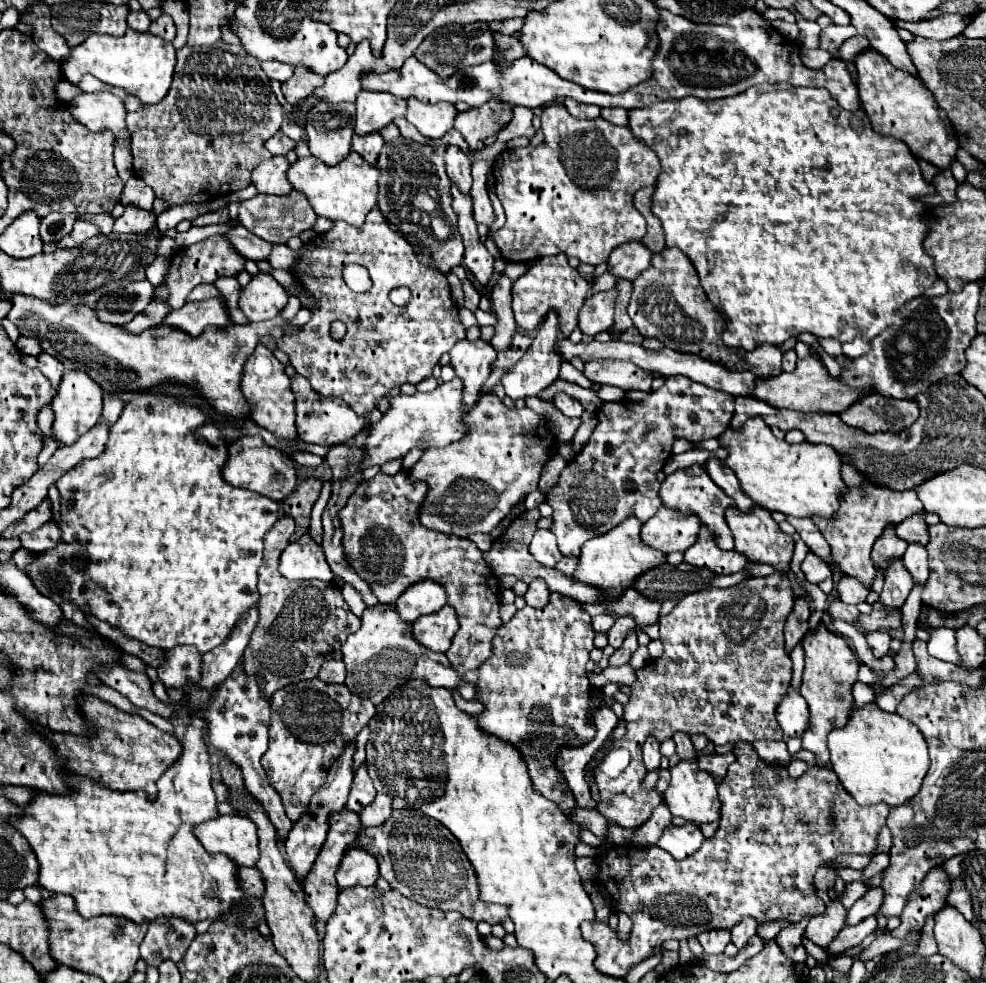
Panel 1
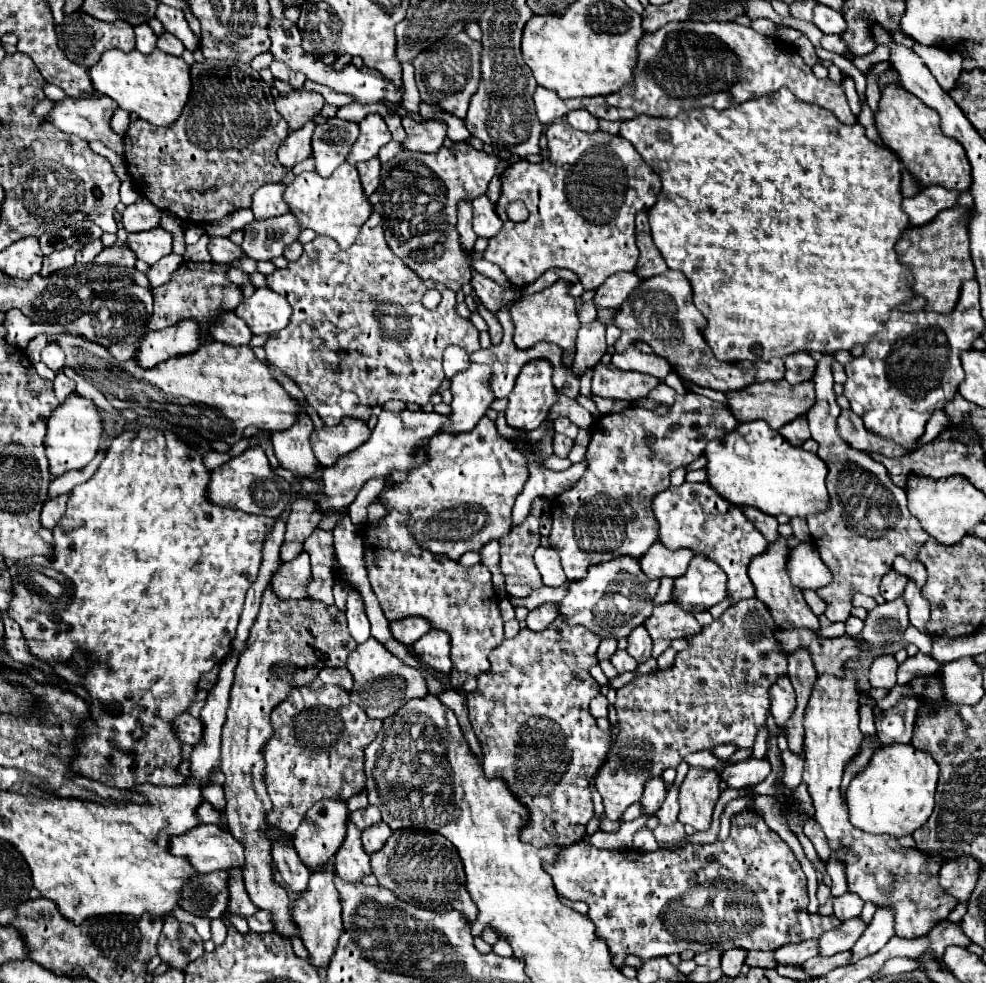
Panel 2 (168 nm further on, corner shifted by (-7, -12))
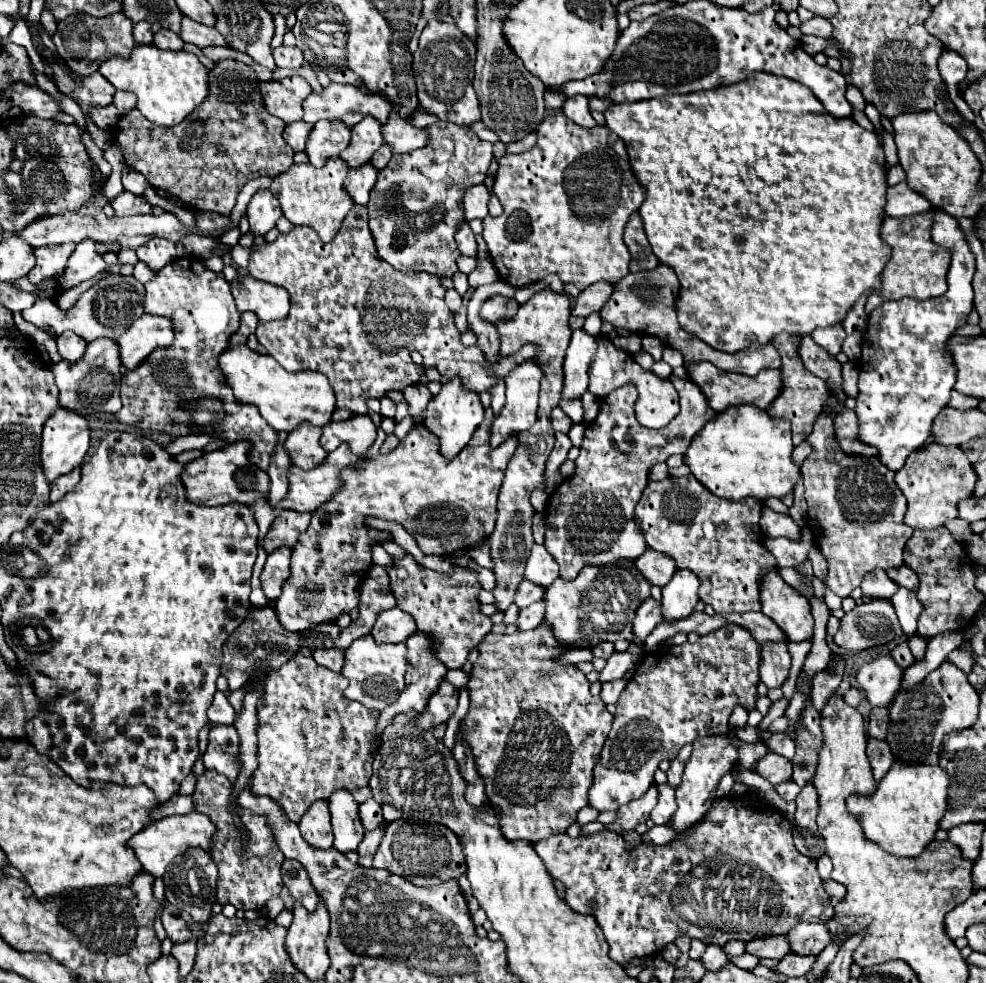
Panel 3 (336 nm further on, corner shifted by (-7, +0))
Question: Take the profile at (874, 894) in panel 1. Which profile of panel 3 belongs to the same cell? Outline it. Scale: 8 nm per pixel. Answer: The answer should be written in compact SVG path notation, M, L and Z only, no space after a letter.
M798 923L794 931L788 931L790 947L798 955L818 955L830 943L832 933L828 923Z

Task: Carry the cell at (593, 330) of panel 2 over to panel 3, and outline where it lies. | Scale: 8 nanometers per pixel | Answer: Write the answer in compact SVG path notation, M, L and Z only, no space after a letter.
M584 329L572 331L572 341L564 359L564 391L562 397L582 397L588 389L588 369L594 359L598 343L596 337L586 333Z

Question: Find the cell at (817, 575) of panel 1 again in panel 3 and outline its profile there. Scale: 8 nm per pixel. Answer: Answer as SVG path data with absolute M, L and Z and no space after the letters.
M804 527L800 531L800 539L788 539L788 537L770 539L770 537L766 537L766 547L770 547L770 551L774 553L780 569L784 569L784 567L796 569L796 567L804 565L806 561L810 561L808 553L814 547L814 535L808 527Z

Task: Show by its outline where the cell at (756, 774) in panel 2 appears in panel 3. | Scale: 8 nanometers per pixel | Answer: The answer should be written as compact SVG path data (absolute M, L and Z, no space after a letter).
M768 753L754 763L754 771L772 785L778 785L790 777L790 761L776 753Z

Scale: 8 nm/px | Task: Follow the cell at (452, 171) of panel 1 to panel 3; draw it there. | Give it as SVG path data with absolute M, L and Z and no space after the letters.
M462 221L462 223L458 225L456 243L458 243L458 249L460 249L462 255L472 255L472 257L476 257L476 241L474 241L474 233L472 233L468 221Z

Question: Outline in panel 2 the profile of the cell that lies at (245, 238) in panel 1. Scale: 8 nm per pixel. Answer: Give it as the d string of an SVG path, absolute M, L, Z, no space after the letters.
M210 237L208 253L214 263L232 263L244 255L242 249L234 245L228 237Z

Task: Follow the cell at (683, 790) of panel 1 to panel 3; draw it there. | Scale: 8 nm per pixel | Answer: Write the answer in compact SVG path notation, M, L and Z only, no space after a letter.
M726 735L722 737L710 737L710 739L698 739L698 743L692 743L694 751L690 755L690 759L686 761L684 767L684 777L682 783L676 791L676 801L678 801L678 811L674 813L672 819L672 827L676 827L678 831L684 831L686 827L698 823L702 819L702 815L708 813L712 801L714 801L714 793L718 789L718 783L722 779L724 773L728 773L732 769L732 765L738 761L738 753L736 747L730 745L730 741L726 739Z

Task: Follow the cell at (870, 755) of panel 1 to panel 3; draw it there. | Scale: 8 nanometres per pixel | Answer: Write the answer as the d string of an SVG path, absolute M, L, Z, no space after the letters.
M896 759L882 781L878 781L874 793L852 793L846 799L846 807L860 821L864 833L878 841L882 849L898 857L914 857L922 853L926 843L934 841L938 821L946 811L946 797L948 781L946 771L940 765L906 763Z

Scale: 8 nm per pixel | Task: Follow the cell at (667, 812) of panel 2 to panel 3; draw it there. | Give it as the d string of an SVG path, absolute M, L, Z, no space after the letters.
M674 759L672 763L670 763L670 769L666 771L666 775L668 775L668 785L672 785L674 789L680 785L680 781L682 781L682 771L684 771L684 763L680 763L678 759Z

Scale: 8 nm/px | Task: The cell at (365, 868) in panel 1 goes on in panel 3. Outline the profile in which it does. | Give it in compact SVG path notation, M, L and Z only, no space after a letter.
M336 791L330 799L332 813L332 829L334 829L334 849L340 853L350 853L358 849L362 841L364 827L358 817L358 803L346 791Z

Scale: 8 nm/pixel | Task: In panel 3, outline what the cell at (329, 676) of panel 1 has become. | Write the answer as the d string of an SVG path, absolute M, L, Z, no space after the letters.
M318 649L318 651L312 651L312 655L318 665L322 665L334 673L340 673L344 667L344 651L342 649Z

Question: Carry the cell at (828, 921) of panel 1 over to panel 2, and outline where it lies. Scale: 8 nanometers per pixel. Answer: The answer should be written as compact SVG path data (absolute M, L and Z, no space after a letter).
M814 939L804 941L804 943L796 943L796 945L786 945L786 947L778 947L774 951L774 961L778 965L802 965L806 959L818 955L818 943Z

